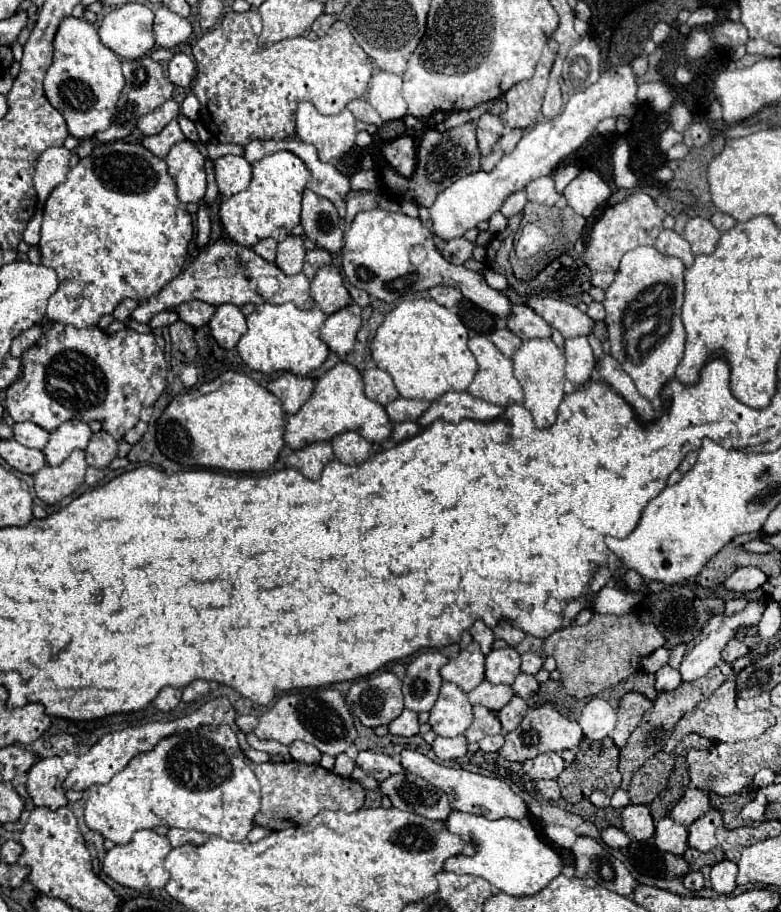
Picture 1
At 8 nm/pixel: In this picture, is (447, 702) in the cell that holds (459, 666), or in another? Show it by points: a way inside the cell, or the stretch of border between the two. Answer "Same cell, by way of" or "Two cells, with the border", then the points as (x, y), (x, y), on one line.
Two cells, with the border (443, 682), (455, 683), (456, 685), (458, 685), (458, 687), (460, 687), (460, 689), (462, 689), (462, 691), (464, 691), (464, 693), (468, 694)

